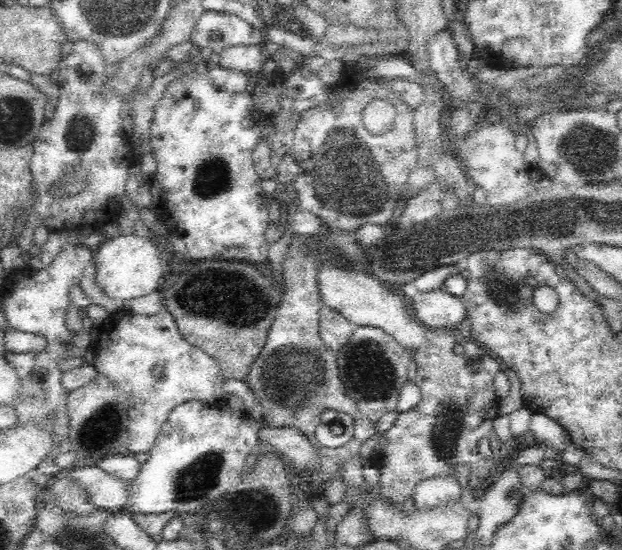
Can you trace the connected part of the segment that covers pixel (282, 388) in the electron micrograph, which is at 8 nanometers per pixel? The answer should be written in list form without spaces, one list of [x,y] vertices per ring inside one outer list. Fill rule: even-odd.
[[[294,234],[292,242],[288,246],[288,254],[284,260],[284,284],[285,291],[281,296],[274,322],[271,324],[266,344],[262,347],[262,352],[256,362],[252,363],[248,378],[245,380],[250,386],[250,390],[254,392],[257,402],[262,408],[261,422],[266,426],[278,428],[281,426],[297,428],[308,440],[312,446],[316,448],[318,453],[317,474],[313,474],[314,478],[324,483],[330,476],[340,474],[342,464],[359,454],[360,447],[365,440],[375,433],[376,423],[366,420],[356,406],[356,401],[352,400],[348,395],[344,394],[344,385],[340,381],[340,373],[338,372],[337,354],[328,350],[324,345],[324,341],[319,335],[319,308],[321,305],[320,289],[318,289],[318,270],[319,259],[318,254],[314,256],[312,252],[317,250],[312,245],[304,244],[305,238],[301,235]],[[324,410],[336,410],[350,414],[355,422],[355,433],[351,439],[342,445],[342,448],[329,448],[316,440],[316,428],[320,426],[320,414]]]

